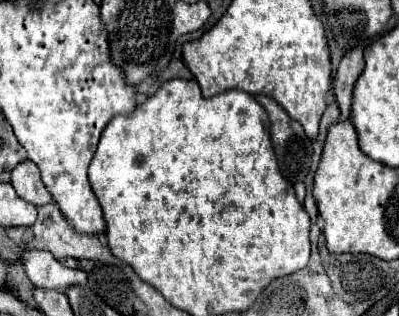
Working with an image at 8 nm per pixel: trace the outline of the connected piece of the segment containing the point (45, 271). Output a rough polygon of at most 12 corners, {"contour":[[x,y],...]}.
{"contour":[[23,251],[35,287],[85,287],[87,273],[61,265],[49,251]]}

